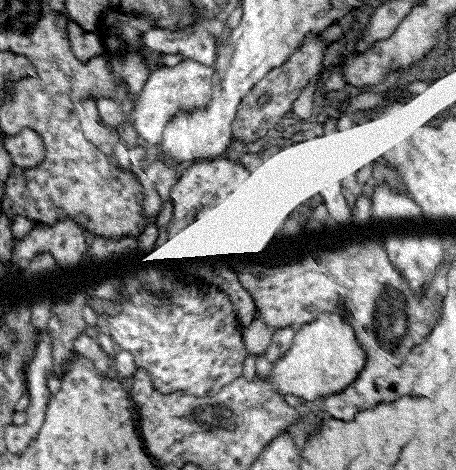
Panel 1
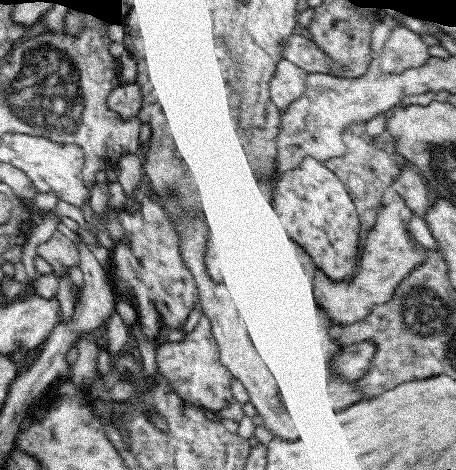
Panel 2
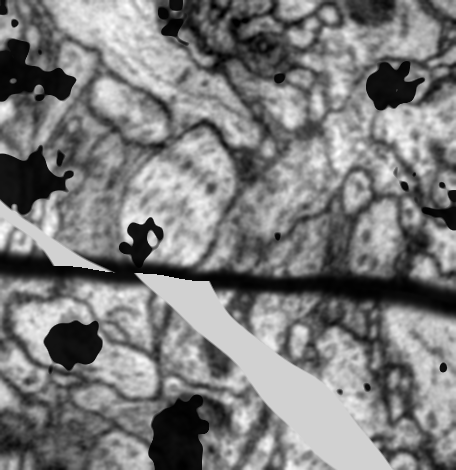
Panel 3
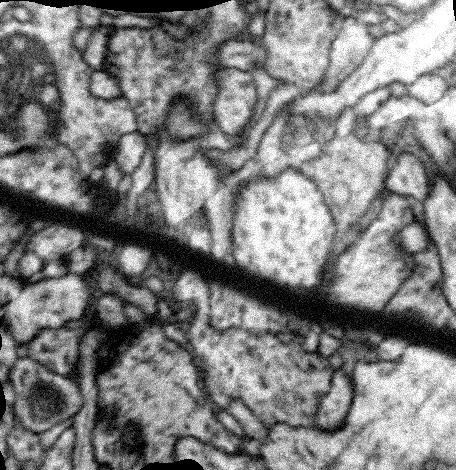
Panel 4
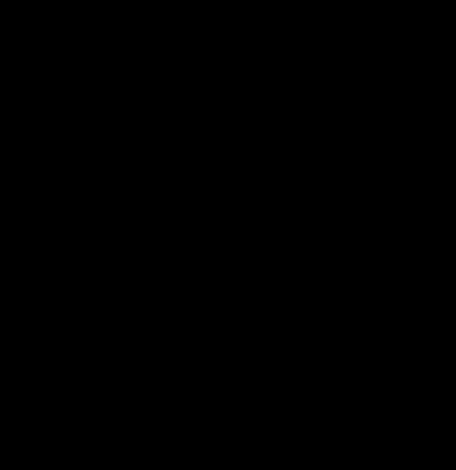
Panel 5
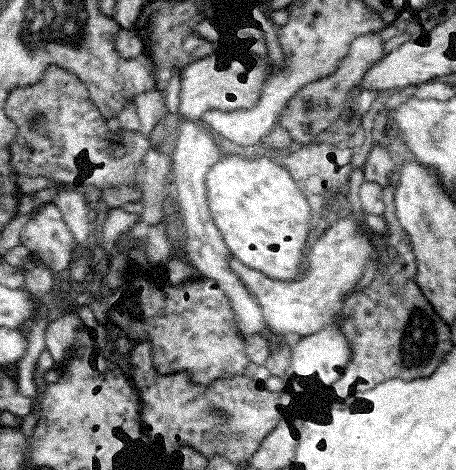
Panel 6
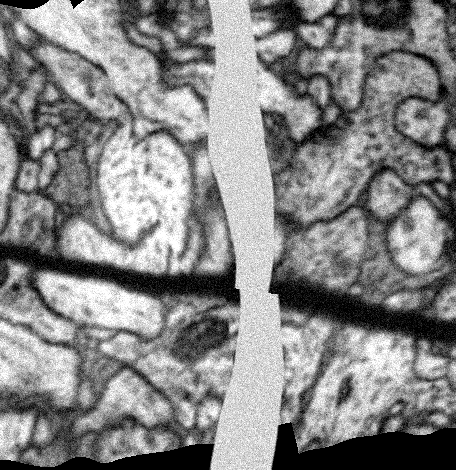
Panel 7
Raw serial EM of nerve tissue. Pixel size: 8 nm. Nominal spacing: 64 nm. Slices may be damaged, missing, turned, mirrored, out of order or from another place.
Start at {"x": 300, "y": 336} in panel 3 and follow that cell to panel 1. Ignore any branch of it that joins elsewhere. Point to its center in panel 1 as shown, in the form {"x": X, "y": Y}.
{"x": 125, "y": 364}

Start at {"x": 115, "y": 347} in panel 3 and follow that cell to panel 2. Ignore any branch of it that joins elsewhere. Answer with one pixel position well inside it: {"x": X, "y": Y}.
{"x": 354, "y": 357}

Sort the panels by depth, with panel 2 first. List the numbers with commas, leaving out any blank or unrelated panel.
2, 4, 6, 1, 7, 3

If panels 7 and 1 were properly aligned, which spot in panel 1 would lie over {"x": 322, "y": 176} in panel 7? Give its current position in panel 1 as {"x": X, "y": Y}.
{"x": 123, "y": 209}

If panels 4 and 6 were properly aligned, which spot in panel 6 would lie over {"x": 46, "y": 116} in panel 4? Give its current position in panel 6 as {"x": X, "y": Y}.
{"x": 69, "y": 63}

